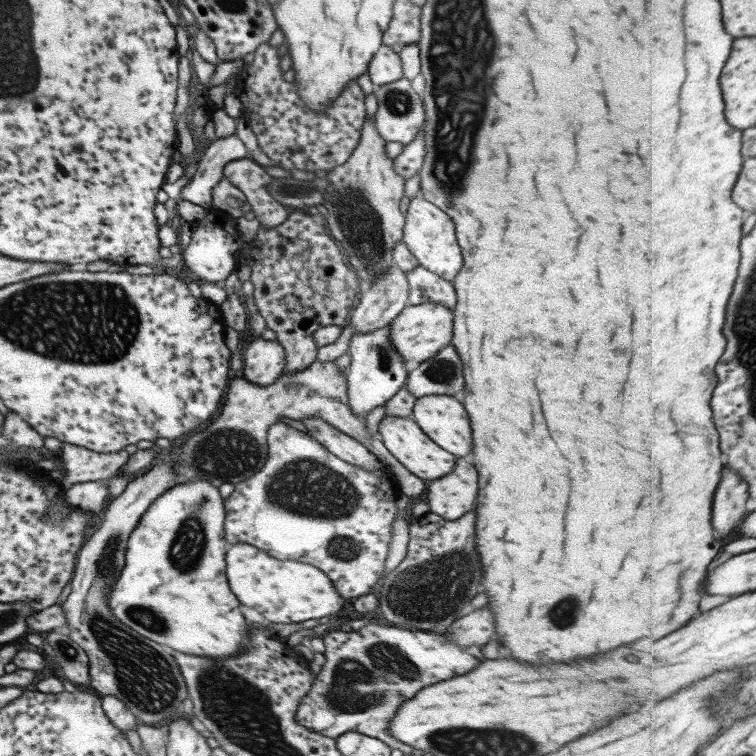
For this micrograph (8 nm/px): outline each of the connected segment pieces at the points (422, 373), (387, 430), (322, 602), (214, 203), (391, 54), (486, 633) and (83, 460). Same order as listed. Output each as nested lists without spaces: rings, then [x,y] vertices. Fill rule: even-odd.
[[[446,346],[422,364],[411,367],[406,386],[414,398],[429,395],[458,397],[465,387],[462,363],[456,348]]]
[[[384,417],[379,423],[378,430],[382,435],[383,445],[389,453],[396,457],[408,471],[426,483],[447,476],[456,466],[456,455],[440,448],[440,445],[437,445],[411,417]]]
[[[246,543],[232,545],[232,548],[229,548],[225,554],[225,561],[227,564],[227,581],[236,598],[245,606],[258,611],[269,622],[290,624],[312,618],[320,619],[334,615],[341,617],[350,608],[346,599],[340,596],[340,593],[332,586],[332,581],[328,578],[328,575],[311,564],[292,562],[292,560],[280,560]]]
[[[222,176],[221,181],[213,188],[212,198],[210,207],[216,208],[234,219],[246,216],[253,210],[246,195],[225,176]]]
[[[382,45],[370,59],[368,70],[372,84],[382,86],[404,77],[403,64],[399,54],[392,47]]]
[[[488,606],[478,608],[466,614],[466,617],[455,620],[444,632],[453,643],[460,646],[486,644],[496,634],[494,612]]]
[[[61,443],[56,456],[61,464],[63,487],[100,480],[109,484],[109,500],[105,502],[105,506],[110,504],[110,499],[120,496],[126,485],[134,480],[134,475],[126,475],[122,471],[130,456],[126,449],[101,453],[70,443]]]

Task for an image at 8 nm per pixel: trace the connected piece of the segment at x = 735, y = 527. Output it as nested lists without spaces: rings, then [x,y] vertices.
[[[728,468],[724,482],[720,484],[715,496],[715,528],[720,538],[730,536],[739,530],[743,520],[747,518],[750,483],[744,480],[740,472]]]

